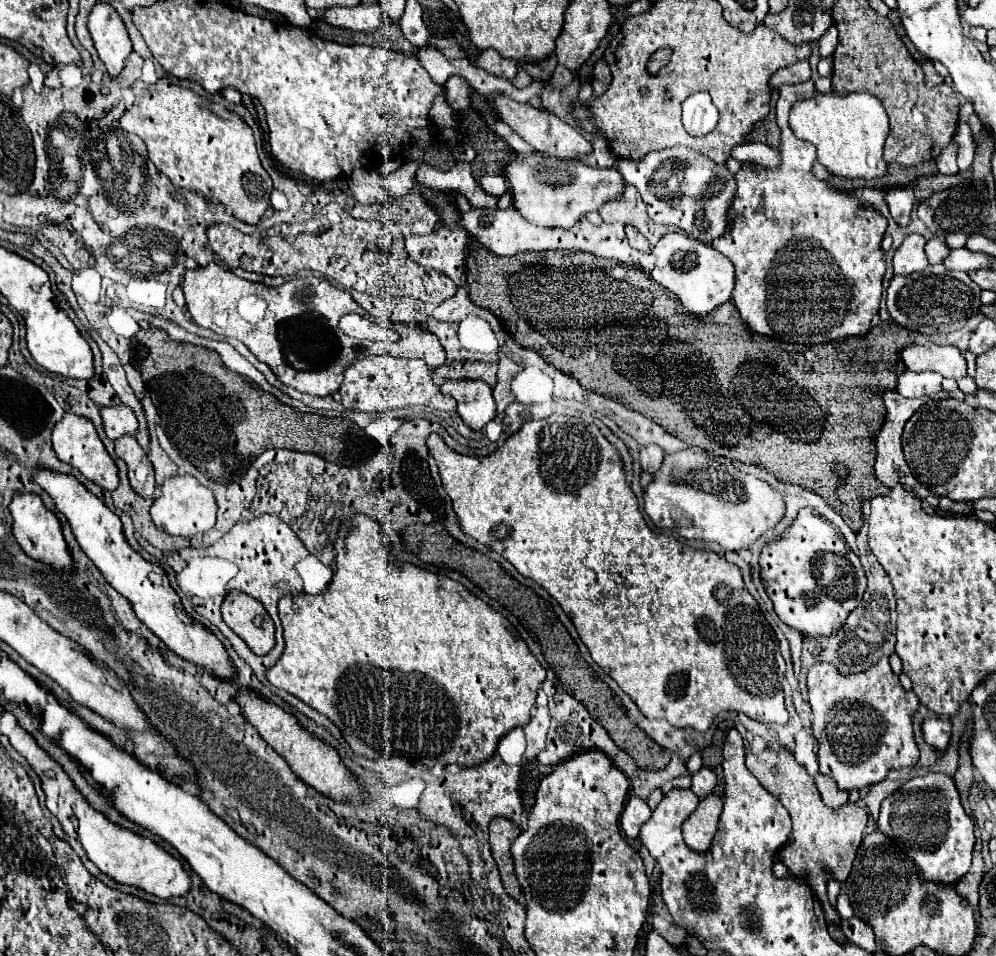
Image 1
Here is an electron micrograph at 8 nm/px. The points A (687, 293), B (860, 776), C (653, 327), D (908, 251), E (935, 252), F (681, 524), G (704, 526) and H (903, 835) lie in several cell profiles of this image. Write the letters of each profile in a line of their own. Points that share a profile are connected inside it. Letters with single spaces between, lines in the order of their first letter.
A
B
C
D
E
F G
H

